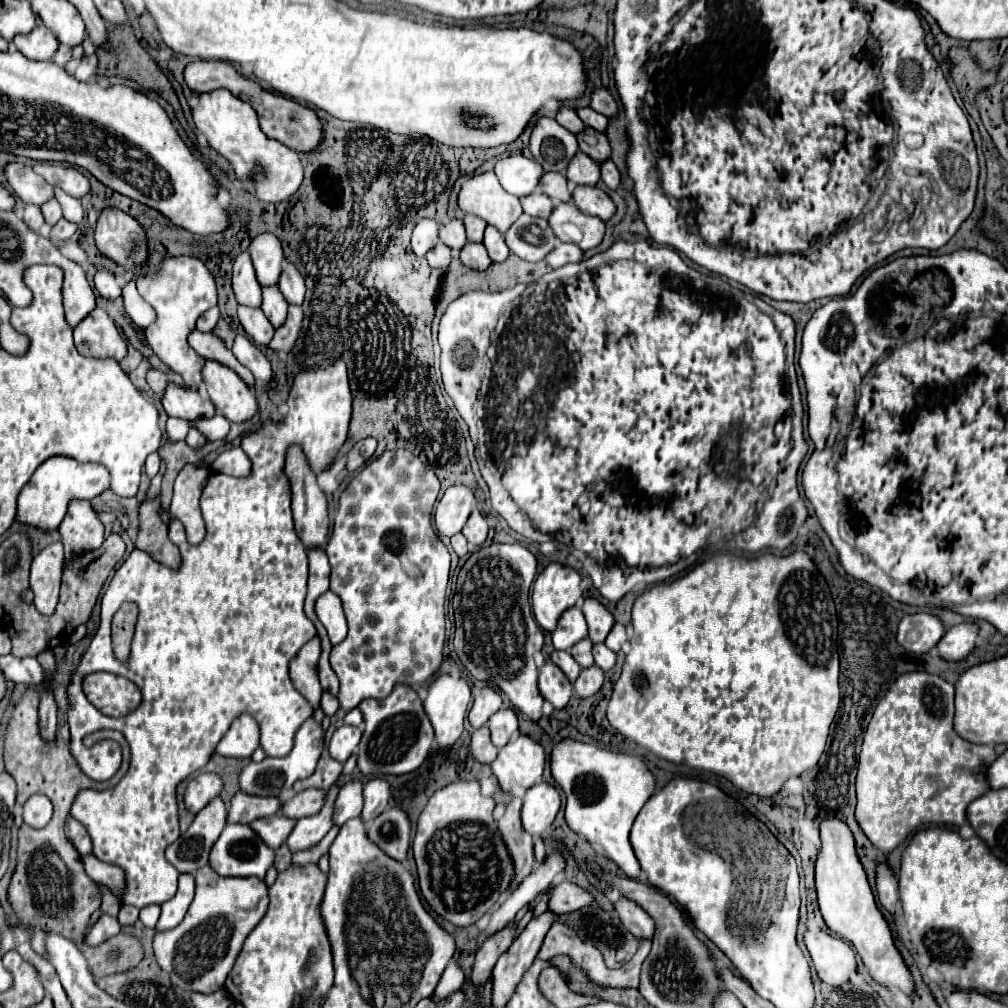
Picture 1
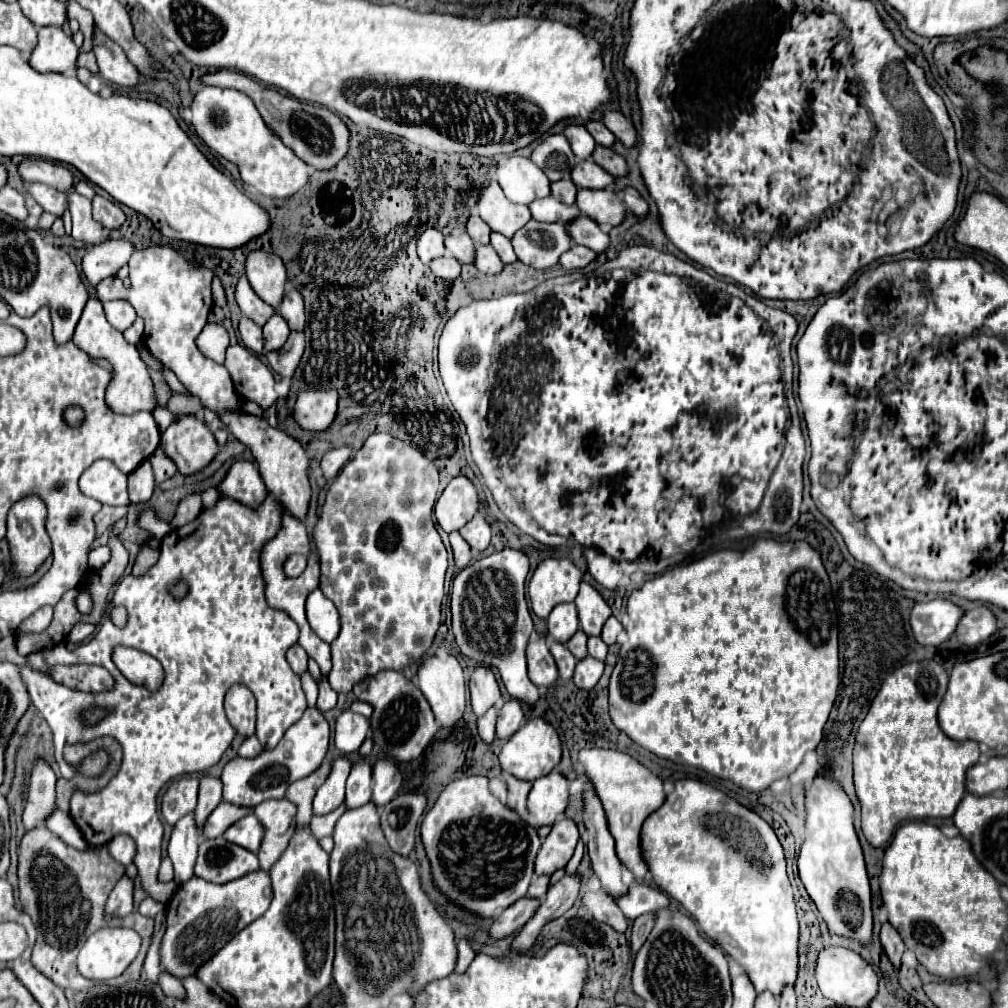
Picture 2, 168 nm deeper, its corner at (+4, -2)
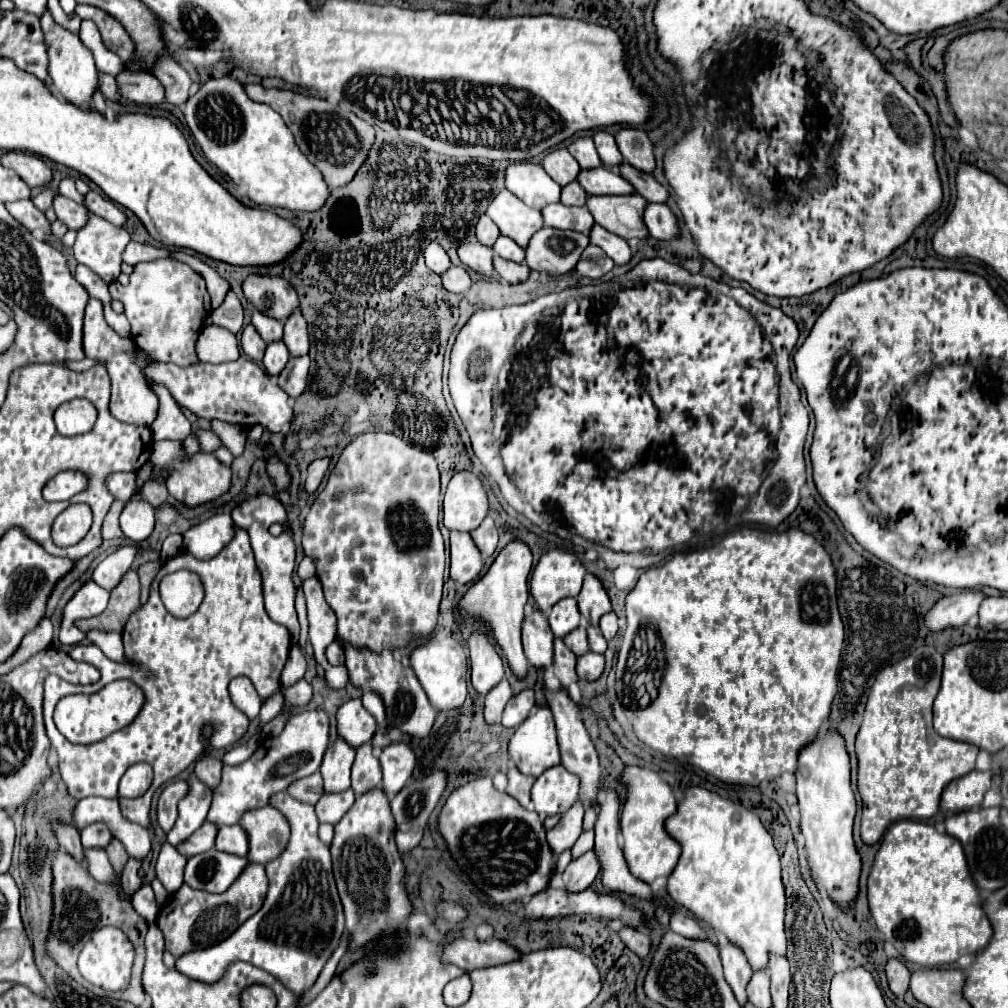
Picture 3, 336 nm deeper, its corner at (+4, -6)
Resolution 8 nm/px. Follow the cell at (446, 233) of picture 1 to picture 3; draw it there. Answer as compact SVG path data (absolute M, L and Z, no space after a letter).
M471 241L471 243L465 243L465 245L459 245L457 249L459 253L459 259L471 267L473 271L485 275L485 277L491 277L493 275L493 249L491 247L483 247L481 243L477 241Z

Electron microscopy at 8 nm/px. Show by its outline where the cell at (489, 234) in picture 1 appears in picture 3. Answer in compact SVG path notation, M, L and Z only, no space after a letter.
M501 235L497 239L497 243L493 245L493 251L495 251L495 255L509 259L509 261L515 261L515 263L525 261L525 249L521 249L513 239L509 239L505 235Z

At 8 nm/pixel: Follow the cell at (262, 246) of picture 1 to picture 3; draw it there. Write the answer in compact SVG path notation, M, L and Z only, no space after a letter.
M249 275L243 281L245 299L263 315L285 321L291 311L299 309L299 297L283 277Z

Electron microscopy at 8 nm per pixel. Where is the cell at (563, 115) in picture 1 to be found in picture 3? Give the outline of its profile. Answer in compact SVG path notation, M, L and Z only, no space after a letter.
M581 137L575 143L571 143L569 153L577 159L581 169L595 169L601 165L601 159L597 155L597 149L591 137Z

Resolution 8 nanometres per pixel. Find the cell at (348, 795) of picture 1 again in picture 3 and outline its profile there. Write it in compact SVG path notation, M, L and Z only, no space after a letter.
M363 743L363 747L357 749L357 757L351 771L351 789L355 795L363 795L369 789L375 789L381 785L381 767L379 759L373 755L373 745Z

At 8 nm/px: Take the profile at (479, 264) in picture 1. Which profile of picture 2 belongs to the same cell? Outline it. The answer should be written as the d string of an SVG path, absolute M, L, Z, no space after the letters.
M475 245L475 269L481 273L495 275L503 269L503 261L499 255L493 251L491 245Z

